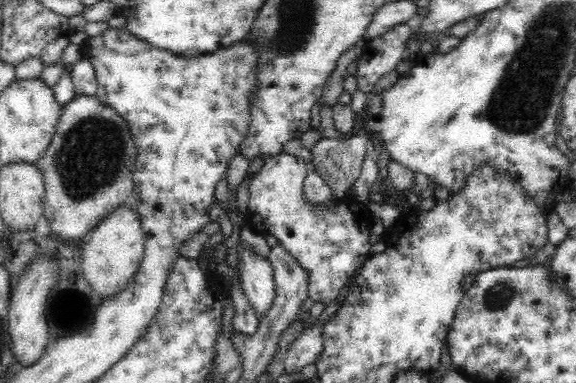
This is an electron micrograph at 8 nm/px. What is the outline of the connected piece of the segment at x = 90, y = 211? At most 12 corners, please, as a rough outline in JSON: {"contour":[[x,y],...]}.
{"contour":[[96,95],[62,106],[36,164],[53,235],[134,191],[137,143]]}

